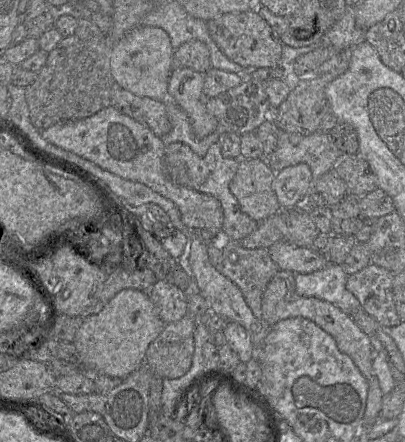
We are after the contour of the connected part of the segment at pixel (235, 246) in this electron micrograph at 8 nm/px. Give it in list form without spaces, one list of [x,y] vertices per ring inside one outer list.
[[[220,240],[222,274],[241,291],[247,305],[262,320],[262,297],[268,283],[280,270],[268,249],[247,249],[232,240]]]

